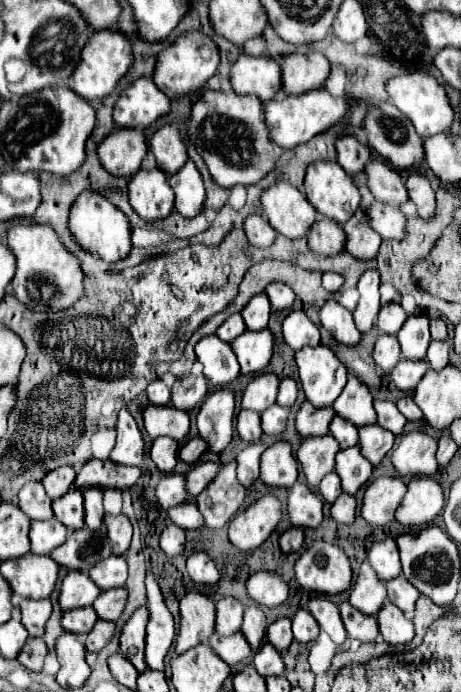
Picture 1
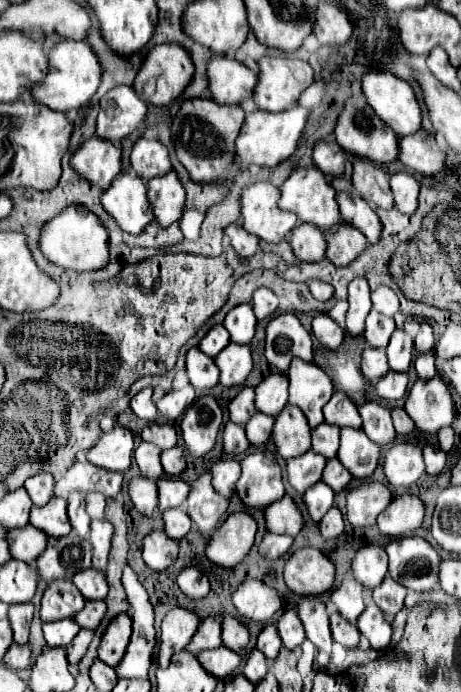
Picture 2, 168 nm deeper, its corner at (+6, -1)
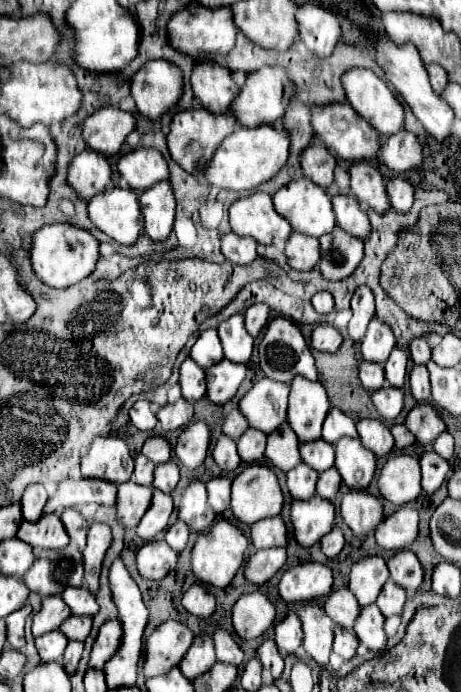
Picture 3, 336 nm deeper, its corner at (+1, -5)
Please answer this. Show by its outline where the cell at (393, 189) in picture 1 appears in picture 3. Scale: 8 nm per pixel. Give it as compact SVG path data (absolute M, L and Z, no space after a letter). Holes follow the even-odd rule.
M361 161L351 165L349 175L351 175L351 193L359 203L365 203L377 213L389 209L389 195L385 191L385 181L371 163Z

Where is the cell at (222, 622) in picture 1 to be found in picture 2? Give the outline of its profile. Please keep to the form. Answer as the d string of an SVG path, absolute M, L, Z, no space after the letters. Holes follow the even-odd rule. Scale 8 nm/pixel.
M210 615L202 621L202 625L198 627L196 635L192 637L192 641L188 643L188 651L192 655L204 651L204 649L214 649L214 647L220 647L220 619L218 615Z

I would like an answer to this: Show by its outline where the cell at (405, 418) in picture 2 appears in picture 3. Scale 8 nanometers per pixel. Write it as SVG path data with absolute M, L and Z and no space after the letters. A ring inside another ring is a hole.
M393 425L393 427L391 427L391 433L393 433L393 439L395 439L395 447L397 447L399 451L415 443L415 437L409 435L409 431L407 431L405 425Z

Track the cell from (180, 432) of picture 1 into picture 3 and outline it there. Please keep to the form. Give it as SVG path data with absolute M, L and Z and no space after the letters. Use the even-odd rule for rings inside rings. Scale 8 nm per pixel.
M151 437L151 439L145 441L141 453L147 459L151 459L155 465L161 465L161 463L165 463L165 461L171 459L171 445L163 437Z

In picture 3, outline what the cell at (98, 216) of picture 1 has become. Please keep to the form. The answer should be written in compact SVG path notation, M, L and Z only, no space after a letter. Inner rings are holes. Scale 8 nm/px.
M55 223L55 225L45 225L33 233L29 259L31 259L31 267L37 275L37 279L41 283L55 287L55 289L67 289L93 273L95 263L99 259L97 247L99 247L99 243L89 231L79 229L75 225L67 225L67 223L63 223L63 225Z

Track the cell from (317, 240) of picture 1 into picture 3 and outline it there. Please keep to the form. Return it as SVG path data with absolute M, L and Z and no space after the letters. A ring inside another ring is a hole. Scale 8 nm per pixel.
M297 231L291 233L285 245L285 257L291 269L311 271L319 261L319 239Z

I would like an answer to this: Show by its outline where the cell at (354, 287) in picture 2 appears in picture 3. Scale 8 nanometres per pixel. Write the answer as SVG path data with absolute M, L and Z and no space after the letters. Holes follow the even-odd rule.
M359 287L353 293L351 309L353 309L353 317L349 321L349 337L355 343L359 343L365 337L367 325L375 315L375 301L373 301L373 293L369 287Z

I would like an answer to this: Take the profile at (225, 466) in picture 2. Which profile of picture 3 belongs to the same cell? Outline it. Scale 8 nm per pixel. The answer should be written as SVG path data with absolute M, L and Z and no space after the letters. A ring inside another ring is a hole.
M217 477L207 483L207 503L209 507L221 515L231 501L231 479L229 477Z

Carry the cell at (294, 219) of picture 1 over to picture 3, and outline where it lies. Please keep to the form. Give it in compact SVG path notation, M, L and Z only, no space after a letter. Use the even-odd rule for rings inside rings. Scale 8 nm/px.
M255 191L249 197L237 199L229 207L231 231L241 237L253 237L261 245L271 245L273 239L283 239L291 235L291 225L281 219L275 211L271 195Z

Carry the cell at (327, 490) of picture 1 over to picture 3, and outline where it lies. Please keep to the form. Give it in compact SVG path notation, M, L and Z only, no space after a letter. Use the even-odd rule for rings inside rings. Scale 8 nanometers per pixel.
M313 497L309 501L291 501L293 535L301 547L311 547L333 529L333 503Z

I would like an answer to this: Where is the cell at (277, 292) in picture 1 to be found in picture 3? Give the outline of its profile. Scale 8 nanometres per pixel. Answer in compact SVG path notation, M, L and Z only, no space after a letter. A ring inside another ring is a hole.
M257 303L253 307L249 307L245 313L245 329L249 331L251 337L257 337L259 331L267 325L269 321L269 307L265 307L265 303Z

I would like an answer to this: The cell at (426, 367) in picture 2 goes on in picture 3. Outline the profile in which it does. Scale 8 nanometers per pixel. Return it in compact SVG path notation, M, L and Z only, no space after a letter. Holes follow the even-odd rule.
M415 365L409 373L409 385L411 385L411 395L417 403L423 403L431 395L431 383L429 383L429 371L425 365Z

